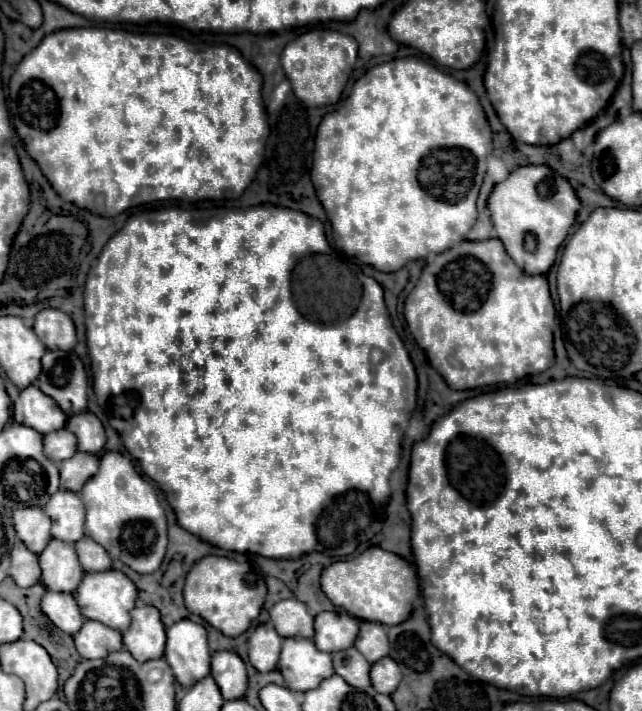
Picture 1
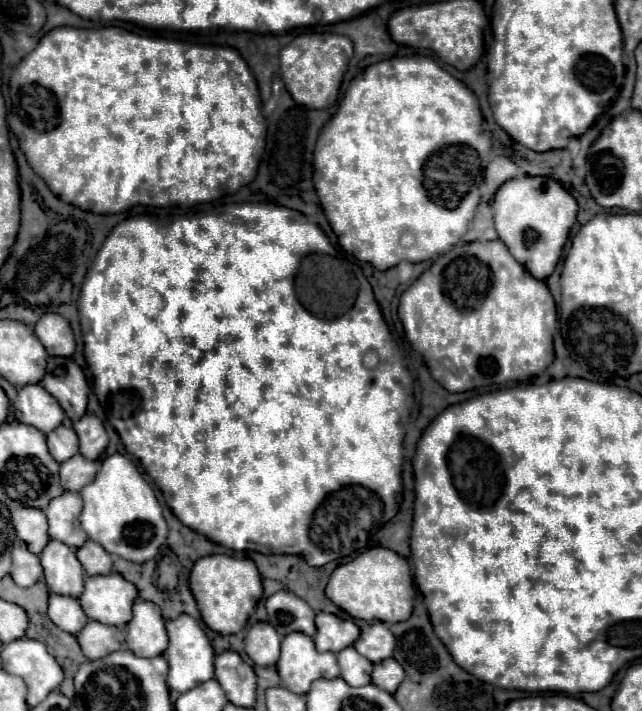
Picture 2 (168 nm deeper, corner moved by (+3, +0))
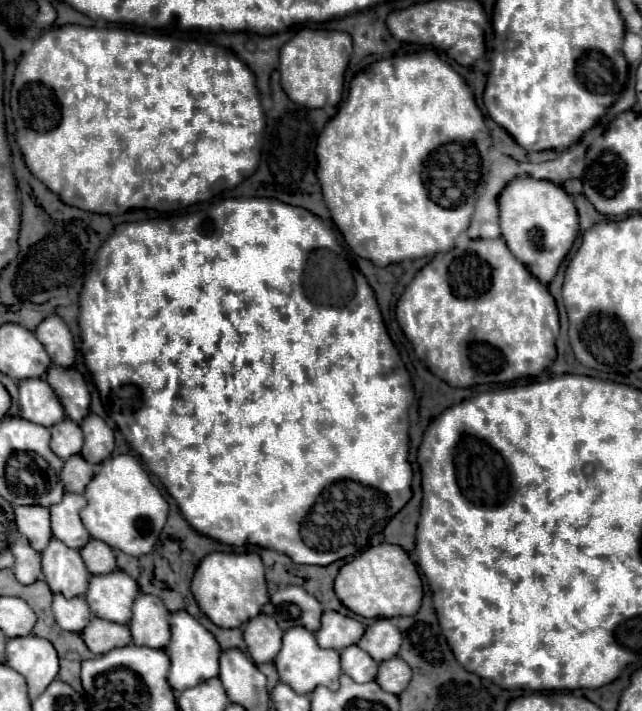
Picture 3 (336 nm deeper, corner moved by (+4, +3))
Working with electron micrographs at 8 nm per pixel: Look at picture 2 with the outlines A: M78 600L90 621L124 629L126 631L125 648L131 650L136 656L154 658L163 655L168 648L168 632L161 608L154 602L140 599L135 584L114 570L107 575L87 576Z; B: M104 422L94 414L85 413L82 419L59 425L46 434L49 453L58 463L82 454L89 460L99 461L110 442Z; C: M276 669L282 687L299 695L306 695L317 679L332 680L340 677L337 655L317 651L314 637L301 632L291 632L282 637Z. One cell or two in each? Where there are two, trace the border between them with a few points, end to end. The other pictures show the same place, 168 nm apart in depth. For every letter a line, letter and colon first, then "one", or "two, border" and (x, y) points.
A: two, border (138, 597), (131, 606), (132, 615), (126, 623), (125, 629)
B: two, border (70, 423), (77, 436), (79, 452)
C: one

